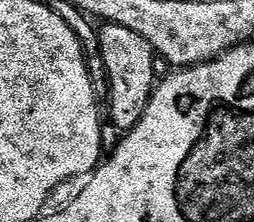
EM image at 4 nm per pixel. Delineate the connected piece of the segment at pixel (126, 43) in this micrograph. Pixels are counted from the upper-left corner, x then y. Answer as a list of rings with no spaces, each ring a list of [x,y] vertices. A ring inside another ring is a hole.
[[[104,24],[99,29],[101,54],[109,74],[109,98],[106,112],[112,115],[112,124],[120,134],[131,132],[132,127],[144,117],[148,103],[152,97],[152,89],[158,83],[156,64],[158,57],[153,52],[150,42],[146,38],[134,34],[134,30],[126,30],[126,26]]]

